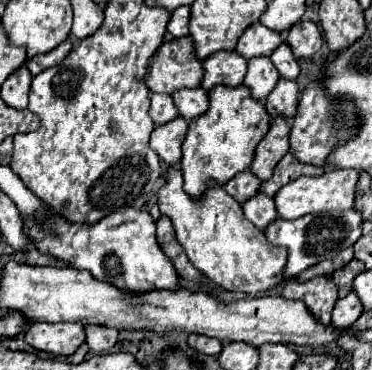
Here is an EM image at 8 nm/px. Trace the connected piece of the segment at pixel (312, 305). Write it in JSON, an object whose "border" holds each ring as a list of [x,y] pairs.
{"border":[[[316,277],[304,283],[288,279],[282,297],[304,301],[314,319],[318,319],[318,323],[330,325],[330,313],[338,299],[338,287],[332,283],[330,277]]]}

